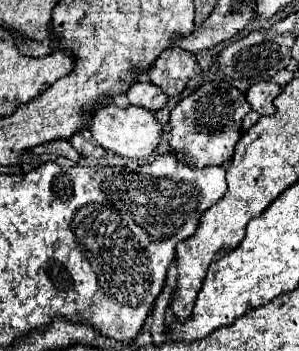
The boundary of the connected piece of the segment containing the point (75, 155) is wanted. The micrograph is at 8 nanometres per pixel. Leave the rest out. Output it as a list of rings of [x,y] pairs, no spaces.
[[[51,140],[49,144],[31,148],[31,152],[35,152],[35,154],[55,152],[55,156],[65,156],[65,158],[69,158],[69,160],[73,160],[73,162],[79,162],[79,160],[81,160],[81,154],[71,146],[69,140]]]

